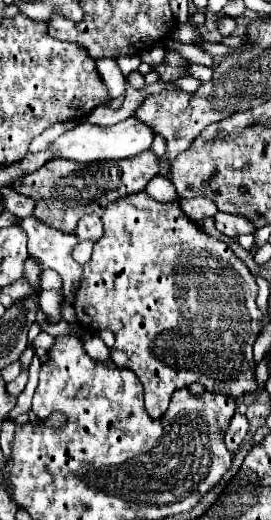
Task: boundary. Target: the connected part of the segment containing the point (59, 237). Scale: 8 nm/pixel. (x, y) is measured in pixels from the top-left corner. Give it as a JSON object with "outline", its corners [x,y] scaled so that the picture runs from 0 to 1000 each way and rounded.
{"outline":[[[137,417],[70,421],[70,433],[107,452],[107,490],[159,513],[188,513],[225,529],[232,571],[247,583],[269,583],[292,540],[306,537],[306,513],[262,494],[269,475],[292,467],[292,460],[277,460],[277,448],[240,448],[181,437]]]}

